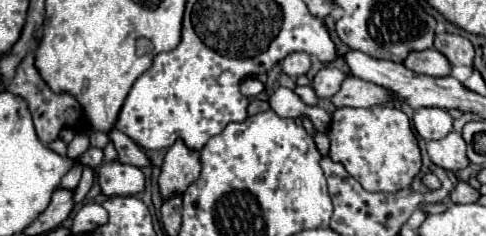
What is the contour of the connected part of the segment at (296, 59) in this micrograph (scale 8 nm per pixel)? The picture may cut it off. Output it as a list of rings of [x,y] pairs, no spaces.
[[[291,53],[281,61],[281,67],[289,77],[299,77],[309,71],[311,59],[307,53]]]

